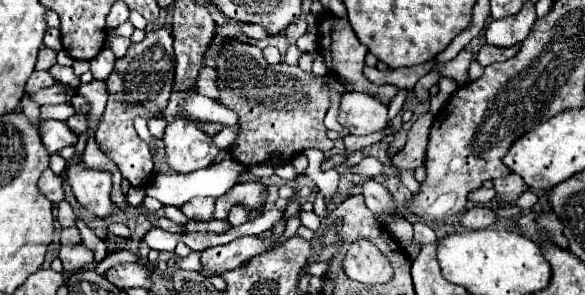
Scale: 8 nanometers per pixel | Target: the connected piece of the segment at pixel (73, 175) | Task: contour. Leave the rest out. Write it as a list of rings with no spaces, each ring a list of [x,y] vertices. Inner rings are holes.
[[[74,163],[66,171],[66,179],[82,207],[92,211],[94,215],[108,217],[112,211],[110,189],[112,189],[112,175],[108,171],[88,169],[84,163]]]

